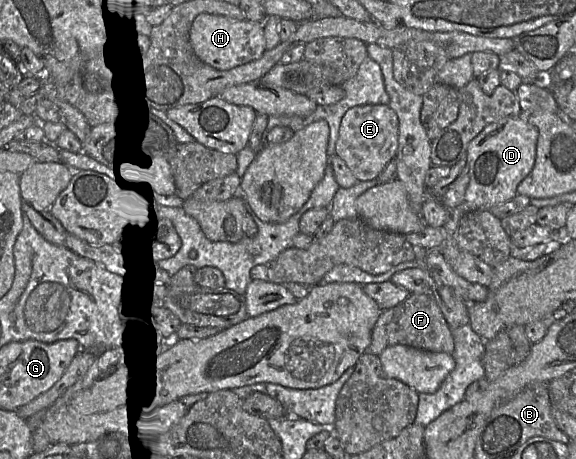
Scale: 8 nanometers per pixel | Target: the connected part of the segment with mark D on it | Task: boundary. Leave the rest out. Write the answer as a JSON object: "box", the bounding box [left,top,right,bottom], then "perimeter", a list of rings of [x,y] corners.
{"box":[464,116,538,210],"perimeter":[[[526,116],[507,117],[497,122],[487,125],[480,134],[478,134],[469,144],[466,152],[467,161],[469,164],[469,184],[465,192],[464,202],[469,210],[488,210],[495,205],[503,204],[517,195],[517,187],[519,183],[532,171],[536,159],[536,147],[538,140],[538,130],[531,125]]]}

